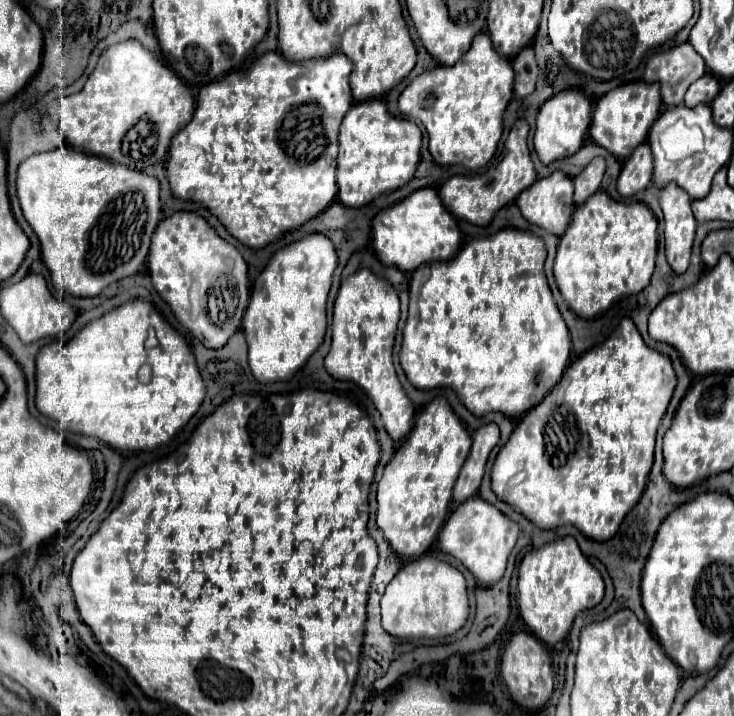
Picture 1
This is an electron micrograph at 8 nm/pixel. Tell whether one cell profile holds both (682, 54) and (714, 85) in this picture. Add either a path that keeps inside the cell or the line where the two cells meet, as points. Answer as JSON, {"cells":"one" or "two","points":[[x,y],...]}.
{"cells":"two","points":[[684,104],[684,96],[687,89],[708,72]]}

